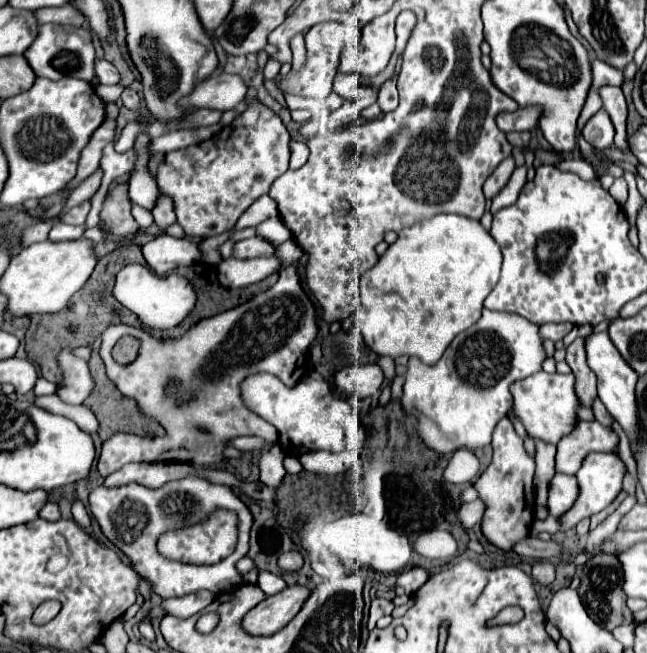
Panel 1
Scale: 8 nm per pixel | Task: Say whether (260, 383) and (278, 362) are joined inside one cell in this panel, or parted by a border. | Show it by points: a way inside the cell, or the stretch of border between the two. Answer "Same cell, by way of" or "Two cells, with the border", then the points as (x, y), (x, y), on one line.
Two cells, with the border (278, 443), (277, 429), (243, 404), (240, 395), (241, 382), (251, 374), (271, 373), (281, 380), (285, 386), (294, 388), (310, 369)

